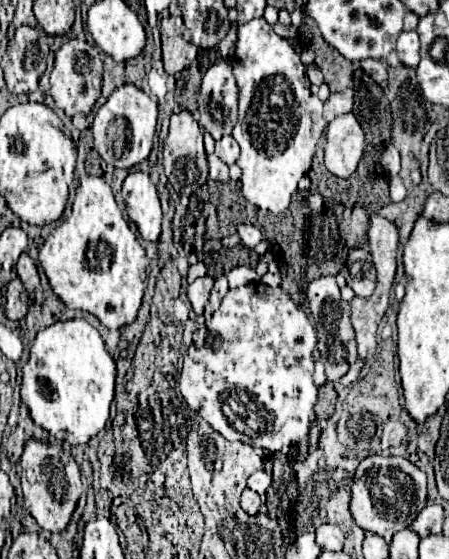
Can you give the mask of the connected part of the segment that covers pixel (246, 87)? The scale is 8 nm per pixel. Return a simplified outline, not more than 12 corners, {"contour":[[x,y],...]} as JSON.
{"contour":[[265,18],[233,74],[245,200],[285,212],[327,128],[299,54]]}

